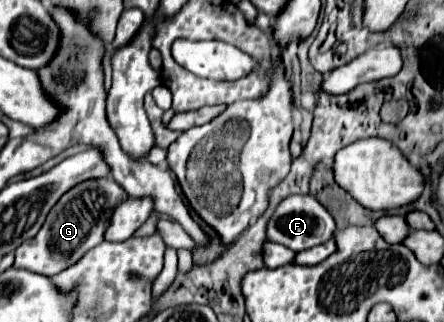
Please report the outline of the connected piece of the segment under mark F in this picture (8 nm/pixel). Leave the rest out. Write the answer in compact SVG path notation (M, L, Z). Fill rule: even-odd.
M312 195L286 197L280 203L280 207L276 209L276 213L270 219L270 223L268 223L268 241L286 245L288 249L292 249L296 253L326 243L328 239L334 237L334 233L336 233L334 219L330 217L330 213Z

